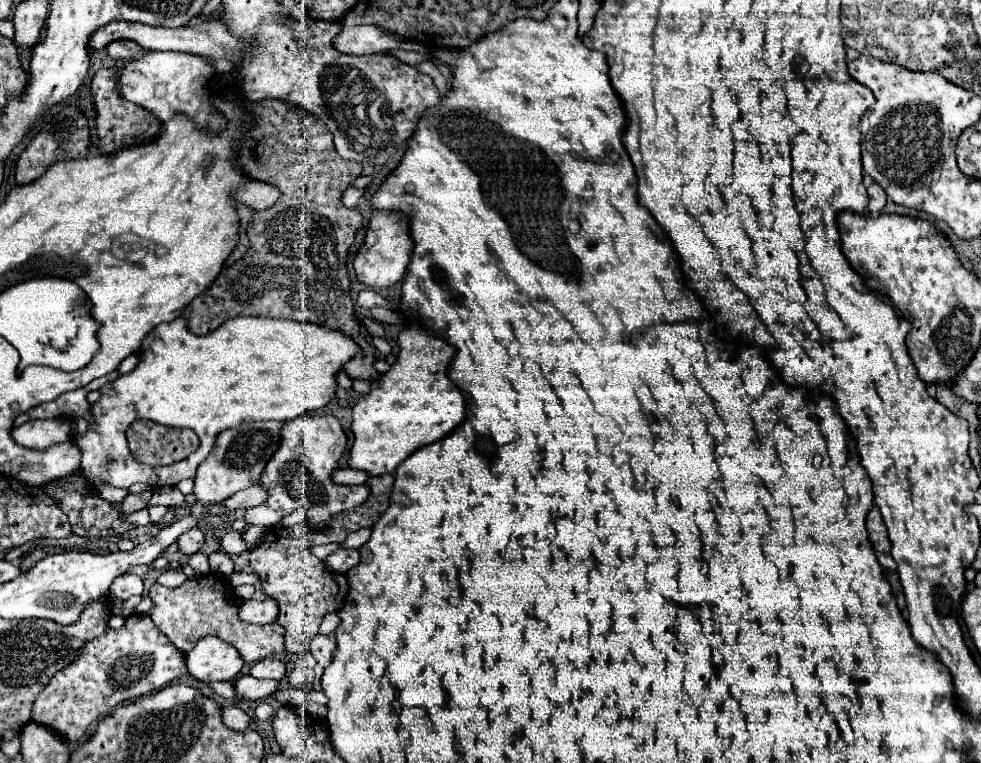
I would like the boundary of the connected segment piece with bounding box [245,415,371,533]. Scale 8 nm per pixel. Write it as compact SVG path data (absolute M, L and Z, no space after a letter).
M301 415L293 421L287 421L283 425L283 439L281 439L281 447L277 449L277 453L273 455L273 459L267 463L263 475L261 475L261 485L269 491L269 499L259 505L259 507L249 507L245 511L245 521L247 525L265 525L265 527L273 527L277 523L277 517L285 517L287 513L295 511L297 507L305 507L307 509L307 523L313 531L327 531L327 523L341 511L347 509L355 509L359 505L363 505L367 501L369 495L369 487L367 485L339 485L333 481L333 473L339 469L339 459L345 451L347 445L347 435L341 429L339 421L333 415Z

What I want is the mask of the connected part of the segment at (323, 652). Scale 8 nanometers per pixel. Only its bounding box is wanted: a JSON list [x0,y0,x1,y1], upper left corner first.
[311,635,337,667]

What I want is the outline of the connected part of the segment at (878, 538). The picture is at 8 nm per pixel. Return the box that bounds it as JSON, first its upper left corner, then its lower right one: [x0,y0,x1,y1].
[867,507,891,553]

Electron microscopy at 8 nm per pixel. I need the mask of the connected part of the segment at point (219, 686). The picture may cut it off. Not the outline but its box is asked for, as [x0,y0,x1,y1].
[207,681,235,699]

